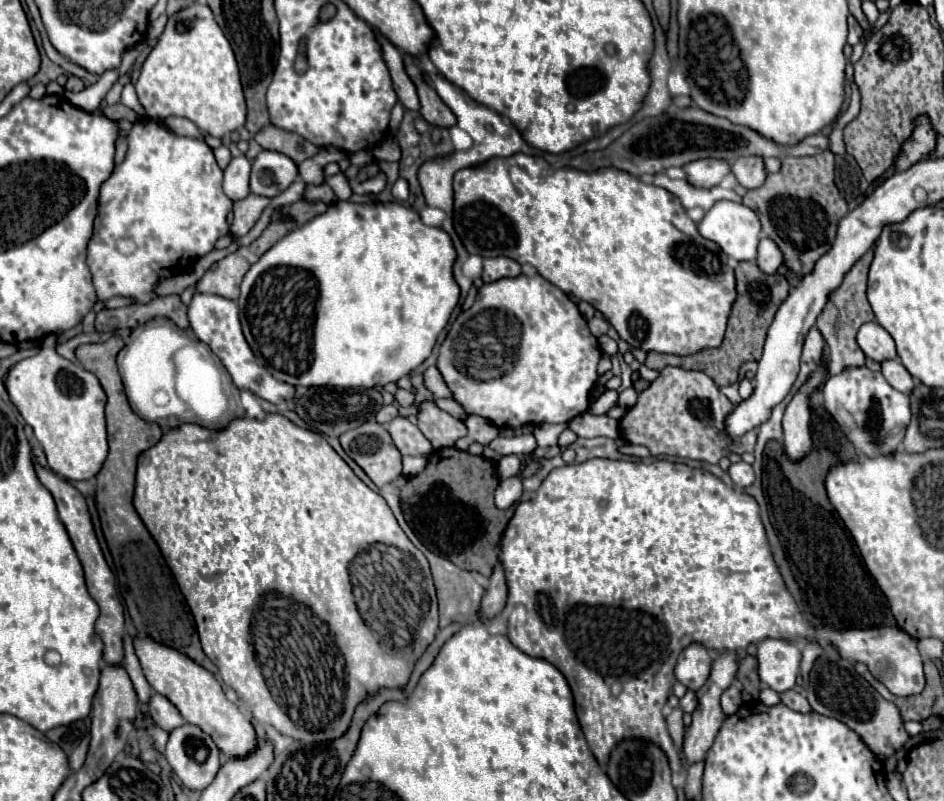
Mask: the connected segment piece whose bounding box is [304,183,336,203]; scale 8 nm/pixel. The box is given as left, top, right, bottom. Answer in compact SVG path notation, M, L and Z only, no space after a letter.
M322 183L320 187L308 185L308 191L304 191L304 195L312 195L312 199L324 199L324 203L332 203L336 199L334 191L326 183Z

